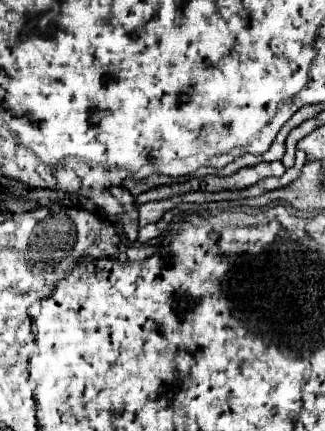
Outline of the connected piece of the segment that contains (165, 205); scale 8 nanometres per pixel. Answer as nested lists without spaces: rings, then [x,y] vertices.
[[[172,195],[170,199],[162,199],[162,201],[150,201],[138,207],[138,215],[140,215],[140,227],[158,221],[168,209],[176,207],[180,203],[180,195]]]

